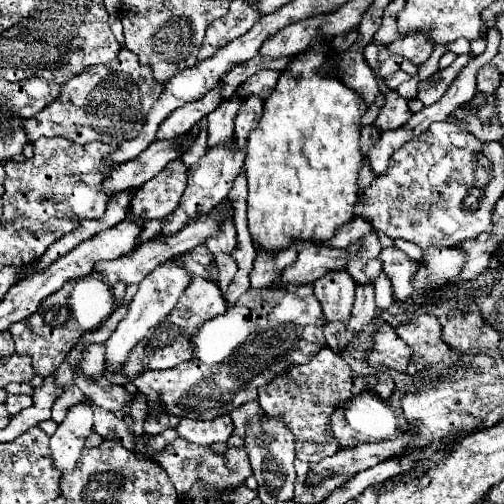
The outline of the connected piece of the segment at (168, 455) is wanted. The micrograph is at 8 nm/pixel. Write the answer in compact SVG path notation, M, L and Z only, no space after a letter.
M181 437L179 441L173 441L173 445L169 445L169 449L165 449L165 453L159 453L155 459L163 465L163 469L167 471L169 479L173 481L179 493L187 493L193 487L193 483L211 483L223 491L225 487L241 485L245 477L251 475L251 465L249 465L249 457L245 449L229 449L229 453L225 453L223 457L223 455L213 453L209 445L207 447L193 445Z

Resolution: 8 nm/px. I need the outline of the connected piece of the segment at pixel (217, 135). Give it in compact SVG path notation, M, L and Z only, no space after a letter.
M227 97L223 99L217 109L213 113L207 115L209 119L209 139L207 139L207 147L219 145L221 141L227 141L227 137L231 137L233 131L233 121L235 115L239 111L239 107L243 105L243 97Z

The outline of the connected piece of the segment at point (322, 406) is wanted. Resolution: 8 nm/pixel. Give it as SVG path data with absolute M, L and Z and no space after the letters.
M323 347L309 363L295 365L265 385L257 401L261 403L261 409L267 417L281 419L289 427L289 431L295 435L297 459L311 465L341 449L339 441L331 433L331 413L353 397L351 387L353 377L349 365L341 355L333 353L329 347Z

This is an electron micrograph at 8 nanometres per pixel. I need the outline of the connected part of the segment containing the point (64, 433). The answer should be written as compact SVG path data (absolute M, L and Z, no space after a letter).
M77 403L67 411L65 421L57 427L55 435L51 437L51 457L53 467L65 475L77 469L77 461L83 451L83 443L93 429L93 413L87 403Z

